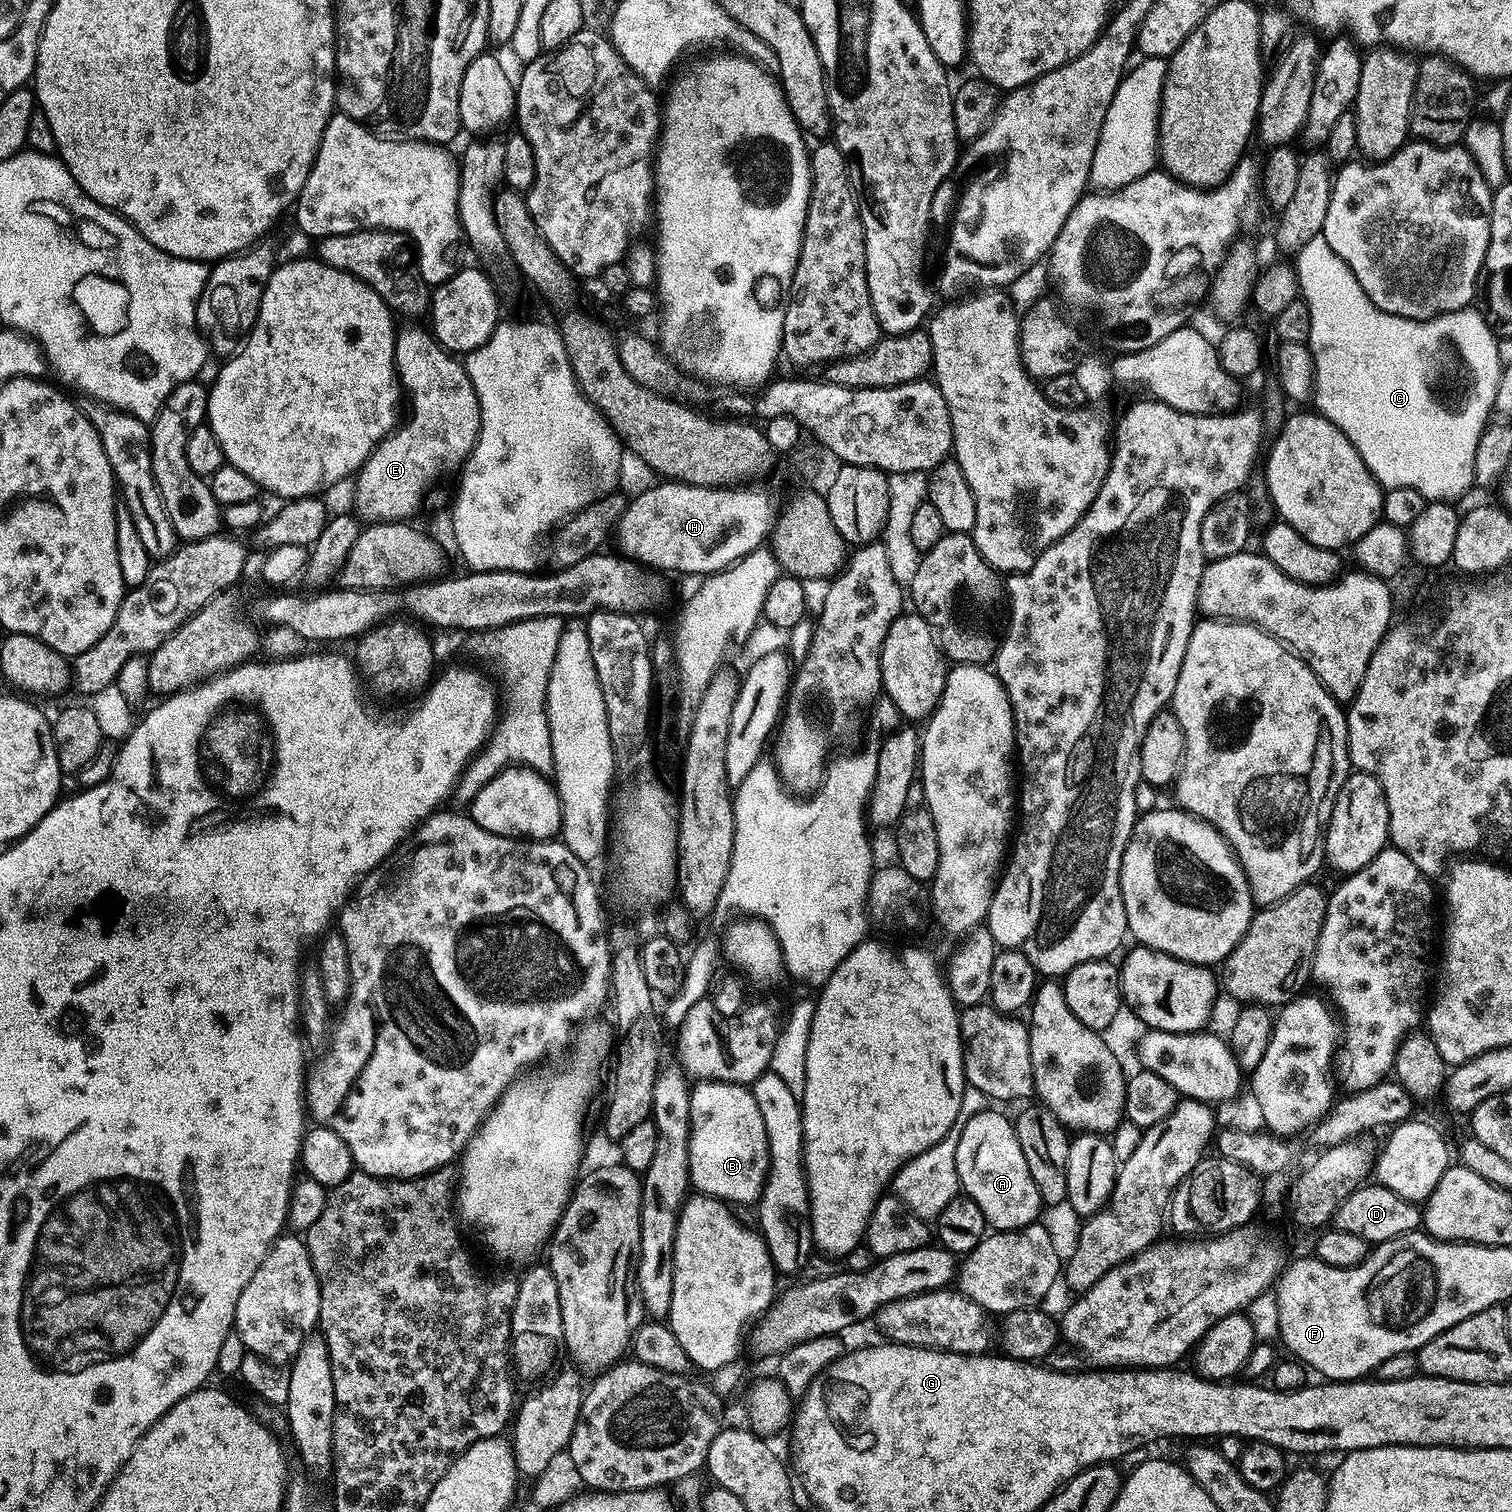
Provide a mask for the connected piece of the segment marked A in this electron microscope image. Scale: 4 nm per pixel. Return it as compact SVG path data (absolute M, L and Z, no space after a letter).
M995 1110L979 1112L966 1122L958 1138L956 1169L963 1195L978 1202L978 1210L982 1210L989 1229L1014 1232L1041 1219L1038 1186L1034 1186L1034 1178L1030 1178L1026 1154L1022 1154L1016 1137L1016 1125L1002 1113Z

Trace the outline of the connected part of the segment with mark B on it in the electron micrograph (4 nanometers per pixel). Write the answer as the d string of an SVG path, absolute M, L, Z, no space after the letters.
M699 1081L689 1093L688 1107L688 1174L691 1187L701 1195L734 1202L757 1201L767 1180L769 1168L769 1142L766 1126L759 1113L751 1089L745 1085L720 1081Z

